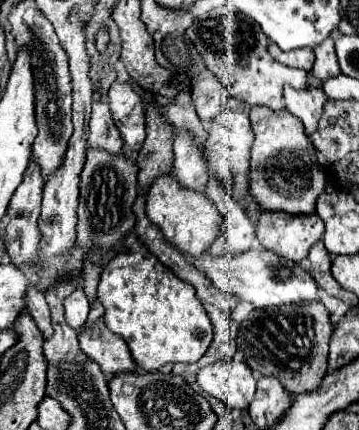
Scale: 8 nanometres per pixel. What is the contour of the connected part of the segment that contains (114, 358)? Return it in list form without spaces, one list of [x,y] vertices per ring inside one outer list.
[[[98,318],[90,330],[82,330],[80,348],[90,360],[100,366],[108,380],[120,372],[138,372],[138,366],[132,362],[126,342],[110,332],[102,318]]]

